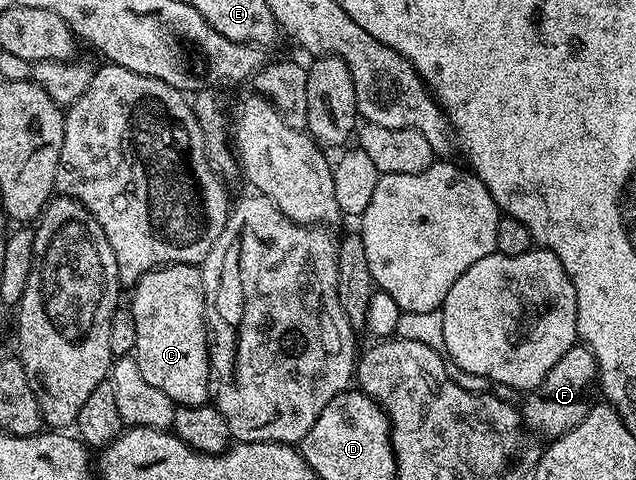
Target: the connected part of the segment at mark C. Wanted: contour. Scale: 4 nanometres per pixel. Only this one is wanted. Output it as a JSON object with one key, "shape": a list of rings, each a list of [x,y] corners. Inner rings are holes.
{"shape":[[[165,264],[163,268],[154,268],[148,274],[144,274],[139,278],[137,284],[133,285],[132,292],[134,297],[128,301],[128,307],[132,318],[136,318],[136,346],[132,353],[135,360],[140,366],[140,374],[144,374],[144,379],[150,385],[156,386],[156,390],[164,390],[164,394],[168,394],[168,398],[172,398],[175,405],[196,406],[197,404],[205,404],[211,399],[212,384],[210,388],[210,352],[206,349],[206,336],[208,337],[208,309],[206,307],[206,295],[204,294],[204,282],[202,281],[201,267],[193,264]]]}

